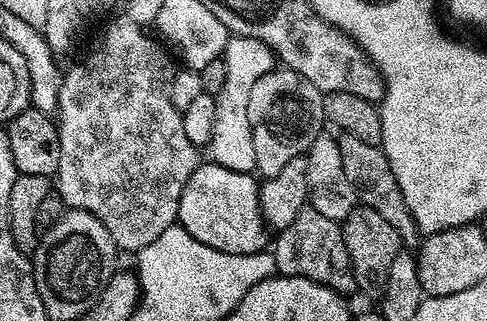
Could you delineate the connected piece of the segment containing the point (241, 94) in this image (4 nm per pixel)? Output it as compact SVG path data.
M231 35L224 59L228 75L224 78L223 88L214 96L216 110L208 145L209 159L228 170L253 173L256 169L256 146L252 146L252 126L248 122L248 94L252 86L256 86L256 78L275 68L276 57L268 45L252 36Z

